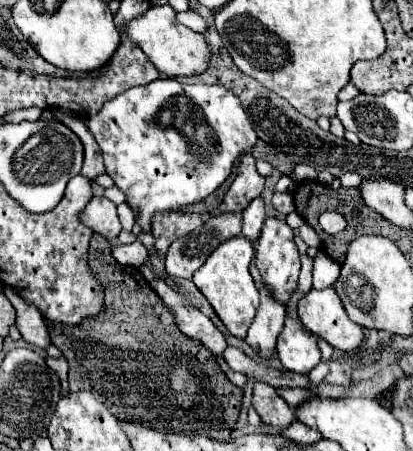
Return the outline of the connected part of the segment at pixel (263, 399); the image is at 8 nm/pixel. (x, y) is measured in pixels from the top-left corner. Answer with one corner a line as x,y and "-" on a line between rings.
254,383
254,397
252,405
262,417
266,425
274,427
286,427
294,419
294,411
288,407
288,403
276,393
276,389
268,383

